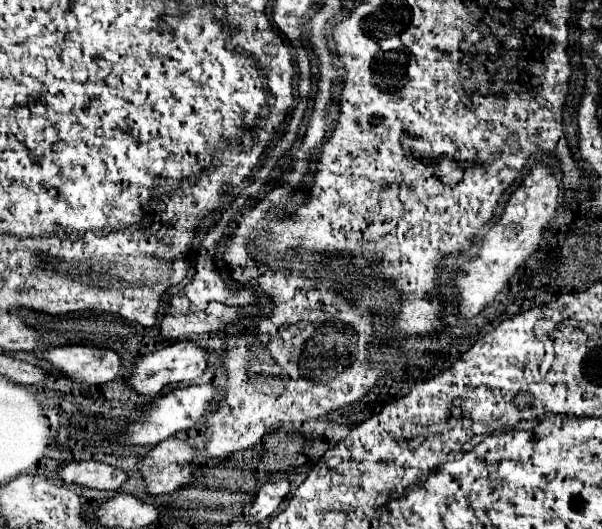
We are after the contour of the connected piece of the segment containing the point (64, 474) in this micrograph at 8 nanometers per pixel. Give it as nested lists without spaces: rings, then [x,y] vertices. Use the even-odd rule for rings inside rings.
[[[96,460],[68,462],[58,470],[58,474],[66,484],[78,484],[108,492],[116,492],[128,480],[128,474],[122,468],[114,468]]]

